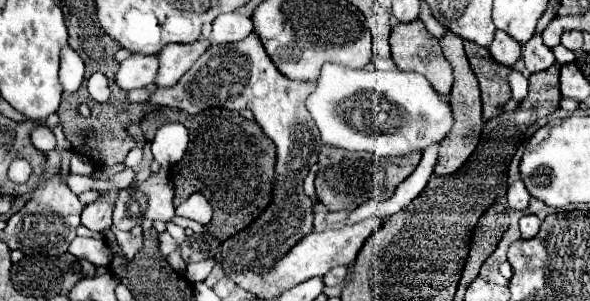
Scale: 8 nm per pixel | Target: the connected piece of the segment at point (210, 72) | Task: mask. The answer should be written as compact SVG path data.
M251 32L245 40L209 46L209 50L203 52L203 56L175 86L157 88L149 98L151 104L179 108L189 114L199 114L209 106L223 106L229 110L249 108L257 124L277 146L277 180L273 188L273 200L251 226L223 242L225 274L243 270L259 272L261 268L271 268L313 228L311 200L303 194L303 178L317 162L321 150L319 130L305 106L305 100L313 90L315 82L297 82L281 76L281 72L273 66L269 54L265 54L265 48L261 46L257 34Z

